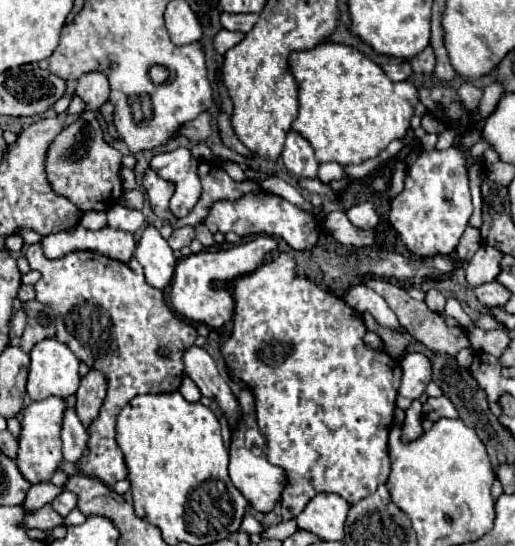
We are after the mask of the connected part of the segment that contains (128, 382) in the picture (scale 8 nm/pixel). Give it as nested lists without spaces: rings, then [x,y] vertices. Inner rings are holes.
[[[42,244],[26,246],[24,256],[30,268],[40,272],[40,280],[34,284],[36,300],[54,310],[56,338],[90,368],[102,370],[108,380],[106,400],[98,418],[88,426],[88,446],[76,468],[86,476],[100,478],[106,486],[114,486],[128,476],[114,430],[120,410],[138,394],[176,392],[184,376],[182,350],[194,344],[198,332],[168,308],[164,294],[148,286],[144,274],[136,274],[124,262],[98,252],[50,260],[42,254]],[[160,346],[170,350],[168,358],[158,356]]]

